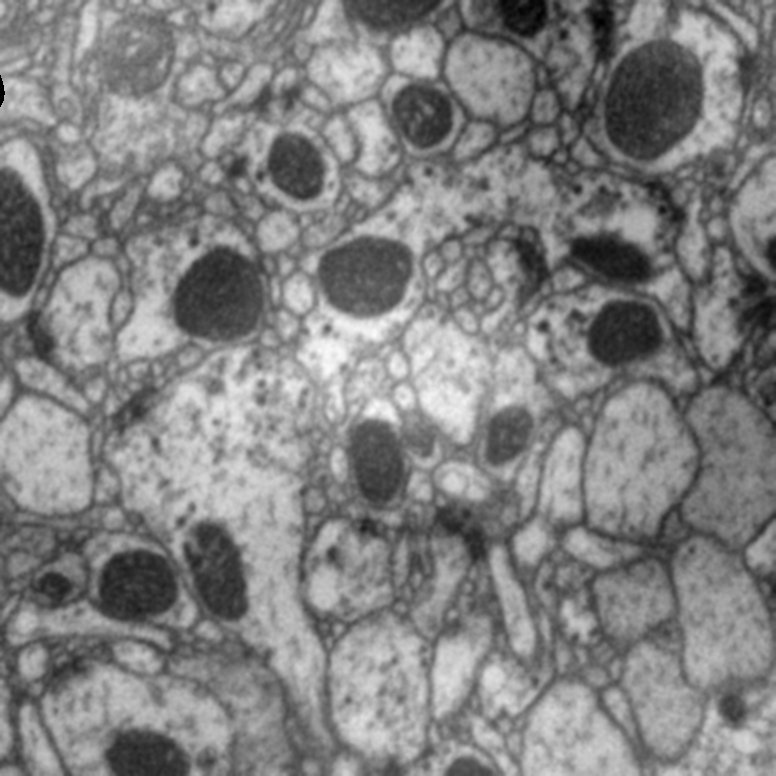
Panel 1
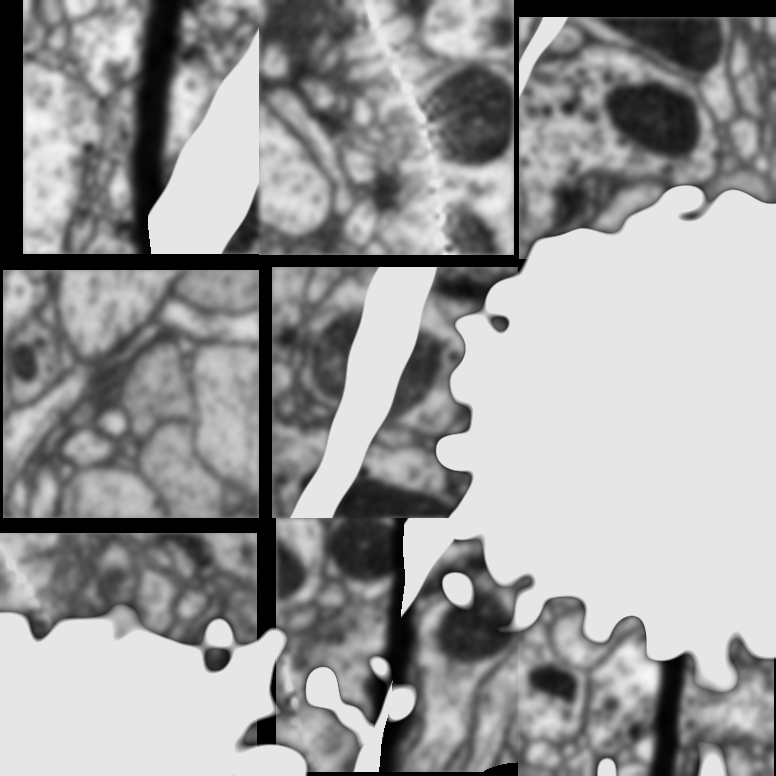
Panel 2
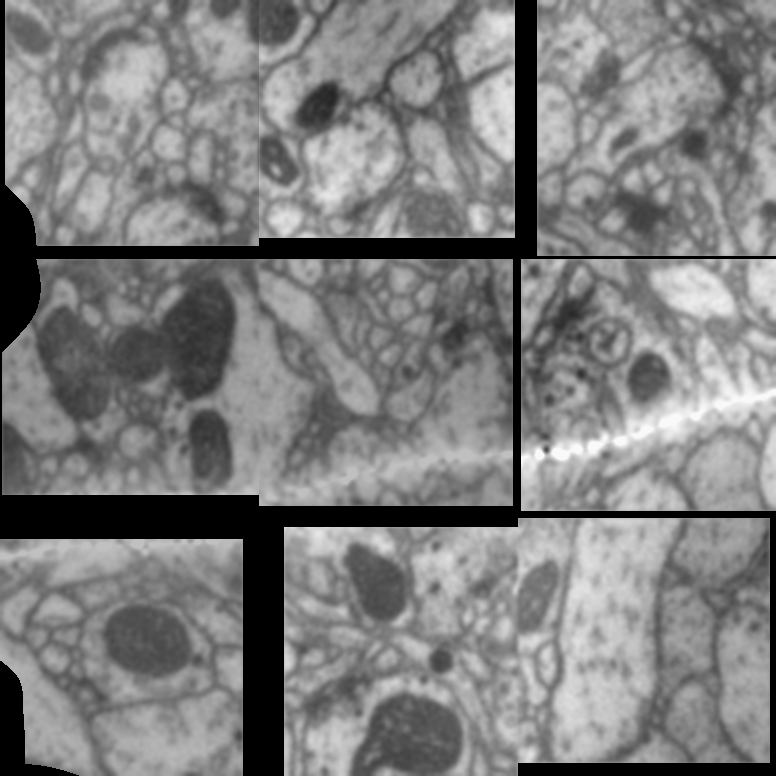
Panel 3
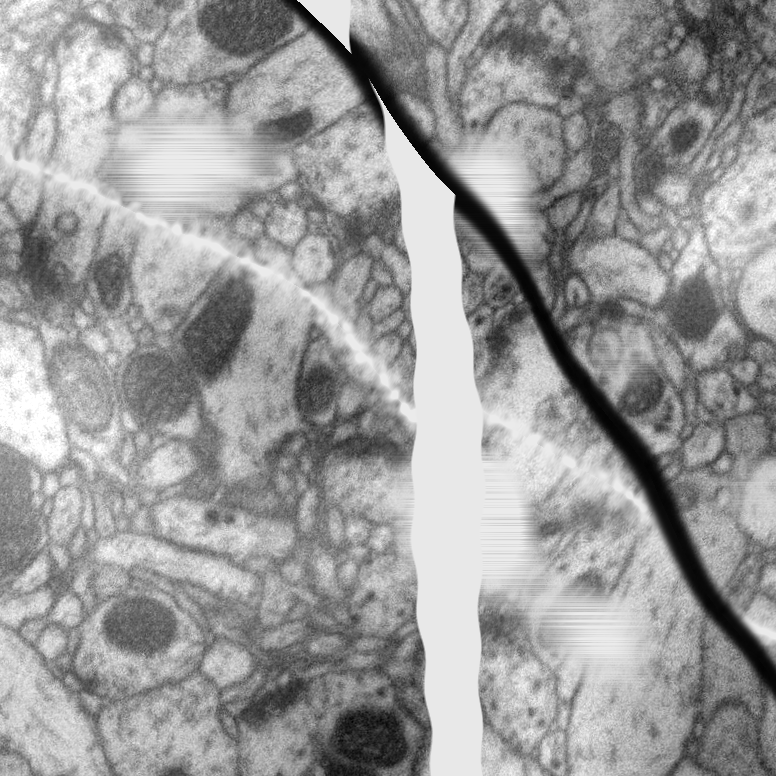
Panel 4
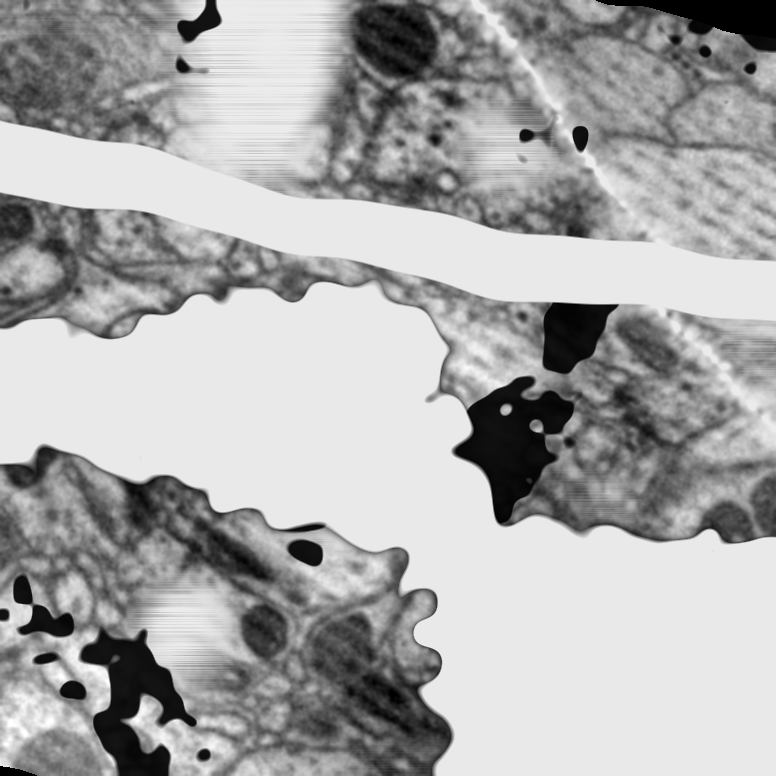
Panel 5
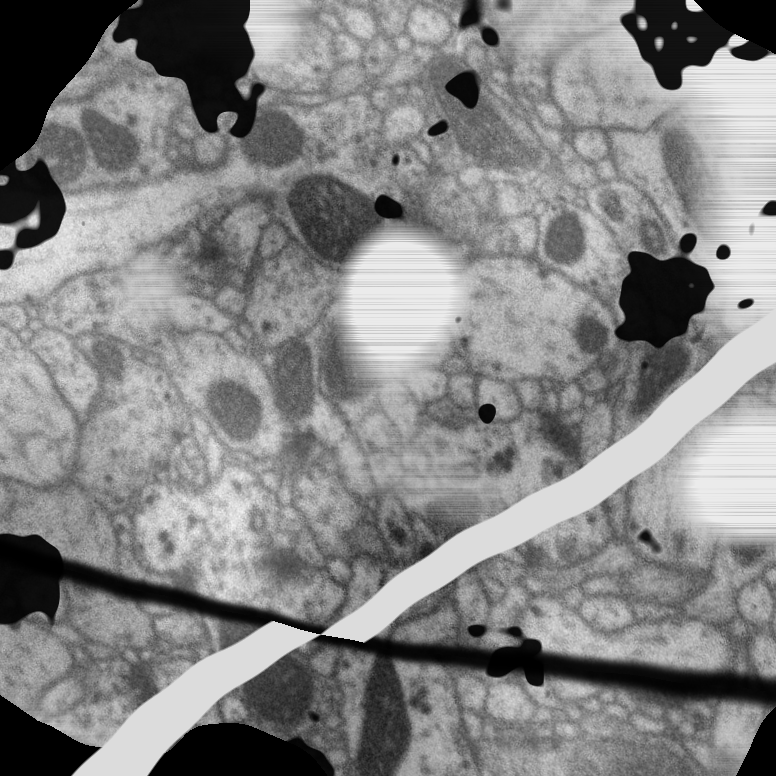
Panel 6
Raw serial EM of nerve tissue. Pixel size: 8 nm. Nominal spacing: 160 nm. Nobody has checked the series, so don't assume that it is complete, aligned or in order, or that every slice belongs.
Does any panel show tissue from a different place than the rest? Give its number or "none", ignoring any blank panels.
none

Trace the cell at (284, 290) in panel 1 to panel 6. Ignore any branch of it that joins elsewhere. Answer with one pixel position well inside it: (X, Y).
(496, 400)

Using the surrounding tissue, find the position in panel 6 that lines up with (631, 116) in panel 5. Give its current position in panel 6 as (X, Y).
(52, 530)

